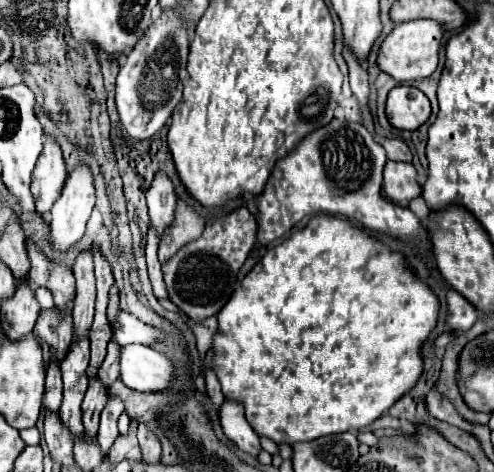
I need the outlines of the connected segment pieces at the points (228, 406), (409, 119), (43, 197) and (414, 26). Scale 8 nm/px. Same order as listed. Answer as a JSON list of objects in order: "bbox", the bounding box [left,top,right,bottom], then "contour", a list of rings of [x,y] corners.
[{"bbox":[220,399,260,455],"contour":[[[224,399],[220,407],[220,425],[230,441],[250,455],[260,453],[260,437],[244,417],[244,405],[232,399]]]},{"bbox":[386,85,430,131],"contour":[[[398,85],[388,93],[386,117],[400,131],[416,131],[430,117],[430,101],[416,87]]]},{"bbox":[32,135,66,215],"contour":[[[44,135],[44,149],[38,157],[38,163],[34,167],[32,175],[32,197],[36,201],[36,209],[44,215],[52,209],[54,201],[58,199],[58,193],[62,191],[62,185],[66,181],[66,165],[62,157],[60,143],[52,135]]]},{"bbox":[378,19,442,83],"contour":[[[414,19],[406,23],[398,23],[382,41],[378,53],[380,71],[394,77],[398,83],[402,81],[420,81],[430,77],[438,65],[438,49],[442,39],[442,27],[430,19]]]}]

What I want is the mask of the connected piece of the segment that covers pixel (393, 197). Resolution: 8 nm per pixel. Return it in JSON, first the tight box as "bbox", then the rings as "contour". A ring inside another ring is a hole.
{"bbox":[382,161,422,207],"contour":[[[388,161],[384,167],[384,185],[382,191],[386,199],[400,207],[408,207],[412,199],[416,199],[422,189],[416,183],[416,169],[412,163]]]}

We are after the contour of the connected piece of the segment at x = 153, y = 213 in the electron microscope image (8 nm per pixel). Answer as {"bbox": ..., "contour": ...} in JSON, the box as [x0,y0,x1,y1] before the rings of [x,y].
{"bbox":[146,171,174,235],"contour":[[[158,171],[154,175],[154,181],[150,189],[146,191],[146,201],[150,209],[150,223],[154,229],[158,229],[158,235],[162,235],[162,229],[174,219],[174,187],[172,181],[166,177],[164,171]]]}

